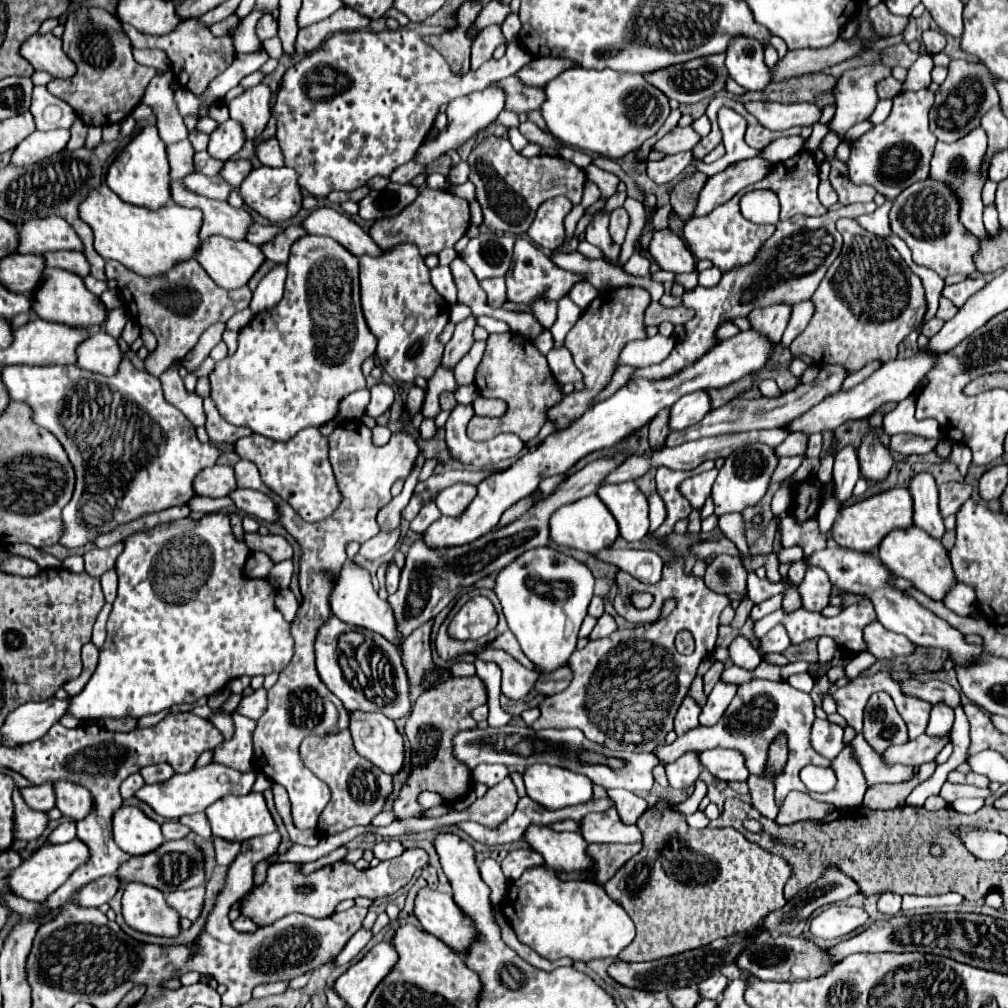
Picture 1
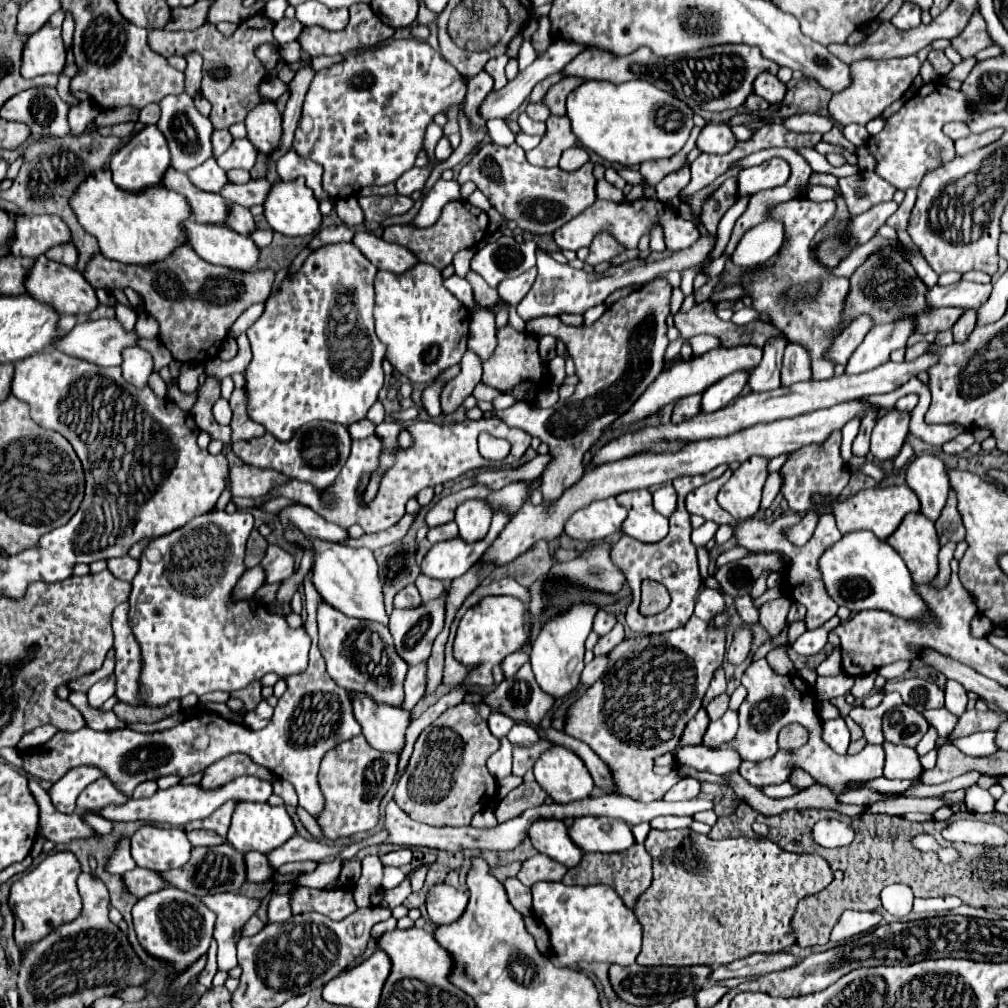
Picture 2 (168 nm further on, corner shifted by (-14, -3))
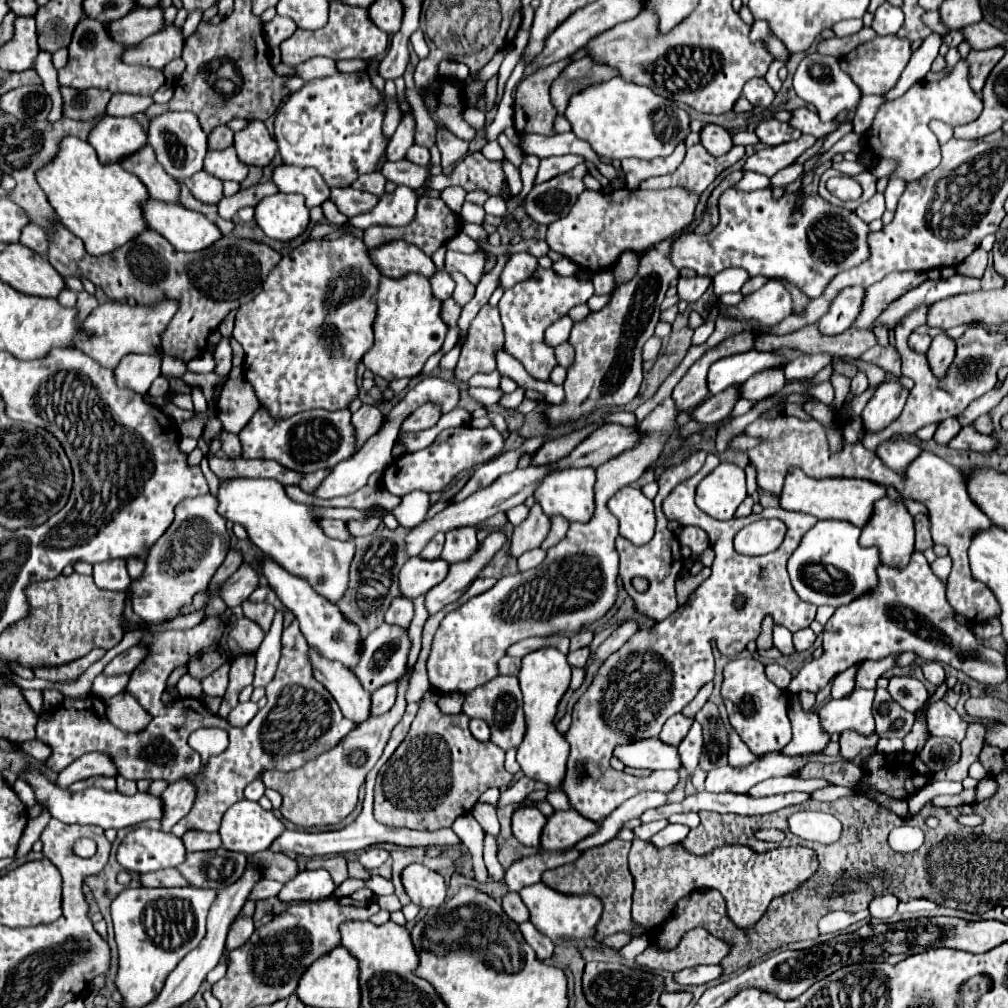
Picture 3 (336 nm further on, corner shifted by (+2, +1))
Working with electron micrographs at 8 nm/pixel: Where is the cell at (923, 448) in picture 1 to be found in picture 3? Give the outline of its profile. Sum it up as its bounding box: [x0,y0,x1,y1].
[950,425,998,451]

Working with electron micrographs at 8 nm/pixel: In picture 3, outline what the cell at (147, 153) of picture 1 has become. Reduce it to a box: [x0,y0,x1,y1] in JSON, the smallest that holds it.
[88,115,146,163]

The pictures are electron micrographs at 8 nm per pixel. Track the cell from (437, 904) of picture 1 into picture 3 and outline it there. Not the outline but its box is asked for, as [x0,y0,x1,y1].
[400,863,446,907]

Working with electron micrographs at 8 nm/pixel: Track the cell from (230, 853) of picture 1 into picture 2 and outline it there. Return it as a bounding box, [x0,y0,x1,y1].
[244,851,274,883]

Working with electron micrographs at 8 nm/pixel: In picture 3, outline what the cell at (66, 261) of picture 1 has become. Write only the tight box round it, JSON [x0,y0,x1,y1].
[20,223,48,255]

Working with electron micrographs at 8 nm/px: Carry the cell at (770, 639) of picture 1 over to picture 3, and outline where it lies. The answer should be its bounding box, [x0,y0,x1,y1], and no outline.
[794,629,816,653]

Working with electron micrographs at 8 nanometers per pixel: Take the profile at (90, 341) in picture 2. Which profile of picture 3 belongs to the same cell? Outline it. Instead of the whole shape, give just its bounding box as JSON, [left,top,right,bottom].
[76,299,186,377]

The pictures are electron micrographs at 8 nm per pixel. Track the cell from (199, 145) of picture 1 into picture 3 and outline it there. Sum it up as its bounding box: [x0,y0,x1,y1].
[208,125,234,149]

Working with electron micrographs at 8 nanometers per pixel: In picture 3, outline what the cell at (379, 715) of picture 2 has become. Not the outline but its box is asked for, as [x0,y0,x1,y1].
[308,647,370,723]

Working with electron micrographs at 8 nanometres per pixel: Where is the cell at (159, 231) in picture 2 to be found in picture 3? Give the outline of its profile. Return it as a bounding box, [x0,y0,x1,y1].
[36,135,148,255]

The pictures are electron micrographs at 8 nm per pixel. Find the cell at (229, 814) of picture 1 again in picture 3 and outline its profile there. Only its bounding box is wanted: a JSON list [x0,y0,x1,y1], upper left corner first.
[220,799,284,855]

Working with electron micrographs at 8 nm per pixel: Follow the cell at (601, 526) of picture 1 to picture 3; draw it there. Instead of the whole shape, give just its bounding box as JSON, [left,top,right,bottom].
[534,467,596,521]

